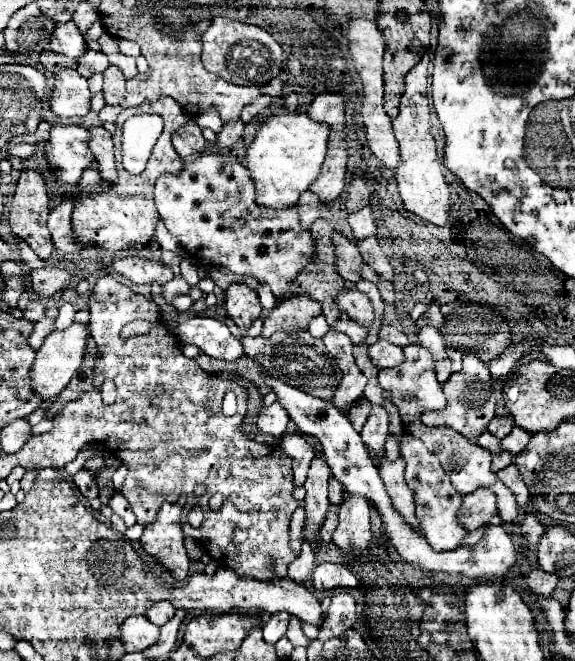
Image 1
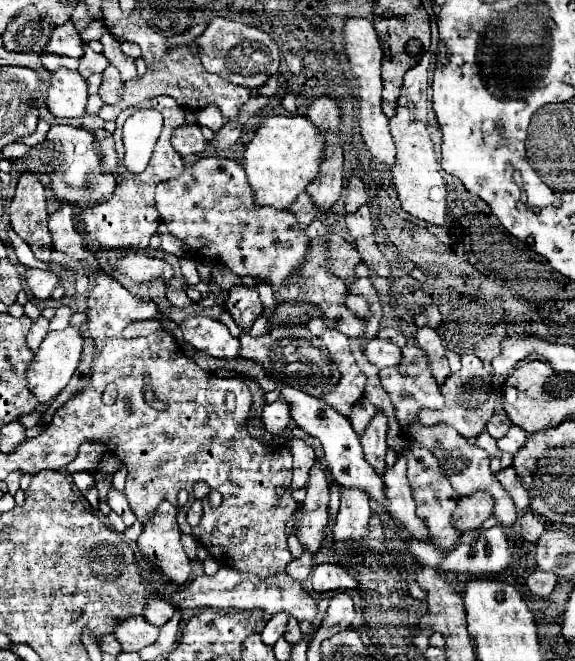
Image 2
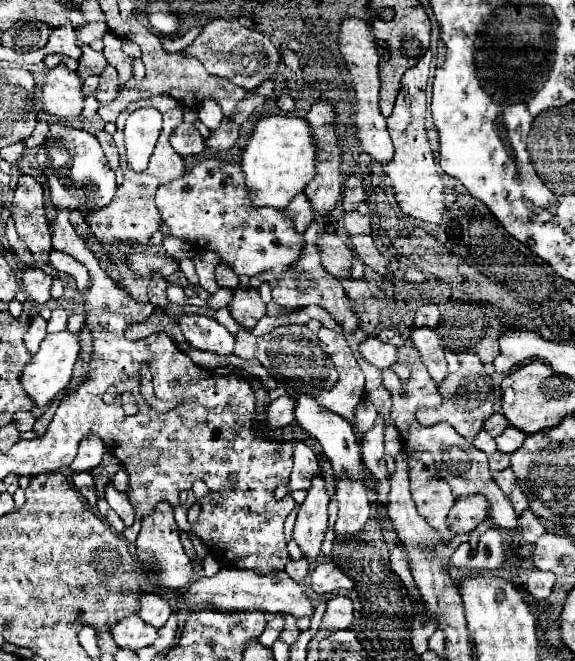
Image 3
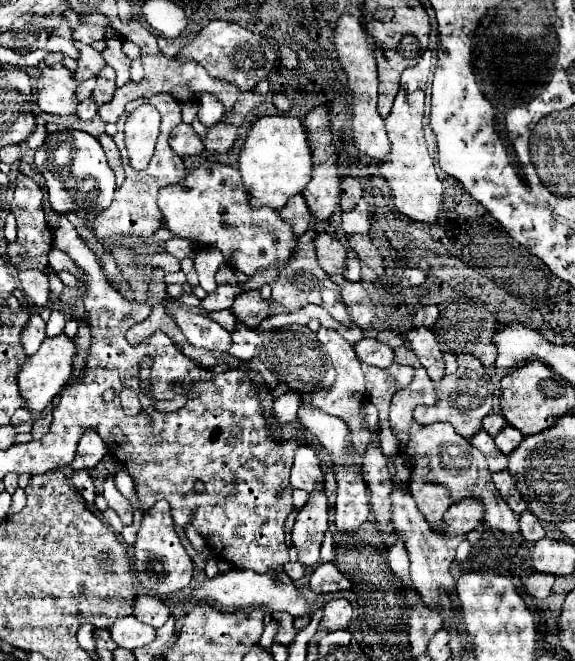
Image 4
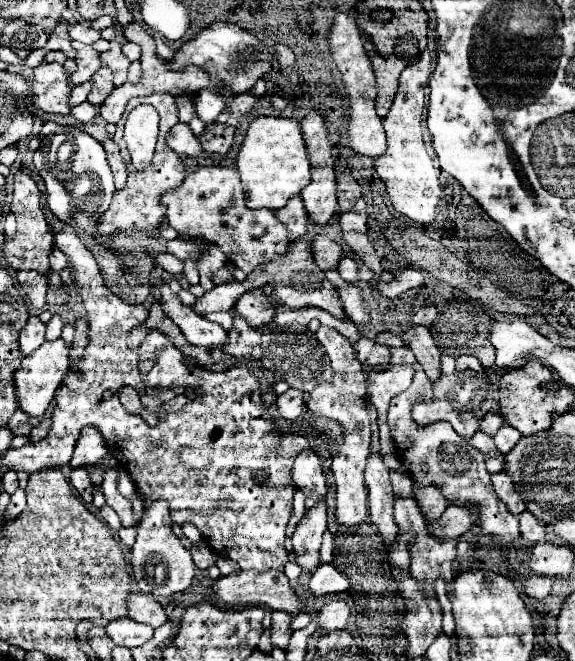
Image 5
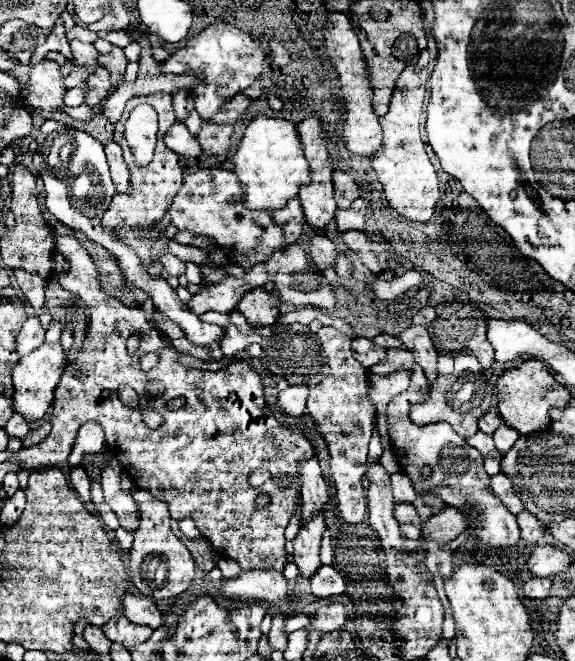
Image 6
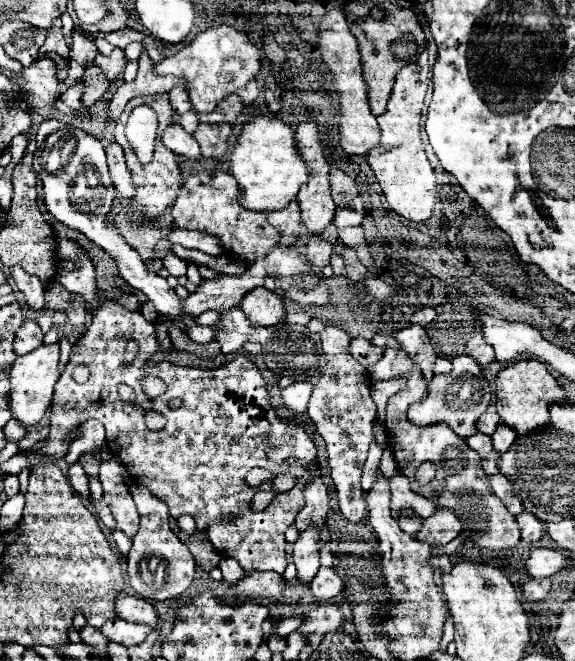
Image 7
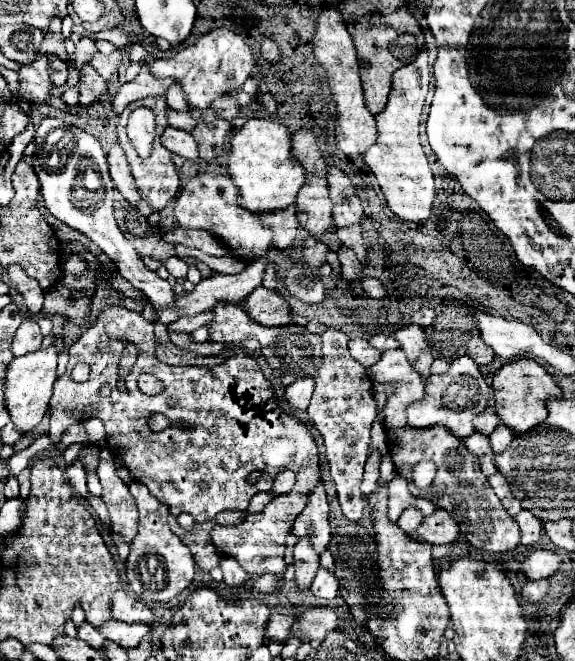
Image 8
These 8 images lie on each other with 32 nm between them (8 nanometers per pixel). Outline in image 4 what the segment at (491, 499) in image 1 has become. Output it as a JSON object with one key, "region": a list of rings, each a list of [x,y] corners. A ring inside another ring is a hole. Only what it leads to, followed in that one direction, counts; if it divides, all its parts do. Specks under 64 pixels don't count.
{"region":[[[466,498],[462,502],[452,504],[452,508],[444,516],[444,532],[450,536],[456,534],[468,534],[474,530],[484,518],[484,506],[480,506],[480,500]]]}

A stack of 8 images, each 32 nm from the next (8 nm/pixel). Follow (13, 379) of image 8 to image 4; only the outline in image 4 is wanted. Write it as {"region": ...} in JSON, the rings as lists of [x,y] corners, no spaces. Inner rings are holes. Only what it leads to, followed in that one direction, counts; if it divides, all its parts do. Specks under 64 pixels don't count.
{"region":[[[58,334],[58,336],[46,338],[42,342],[40,350],[24,362],[22,370],[18,372],[18,384],[20,384],[20,392],[26,400],[26,408],[30,412],[48,408],[52,398],[62,392],[62,388],[68,384],[68,380],[72,376],[74,358],[76,358],[76,338],[70,338],[66,334]]]}

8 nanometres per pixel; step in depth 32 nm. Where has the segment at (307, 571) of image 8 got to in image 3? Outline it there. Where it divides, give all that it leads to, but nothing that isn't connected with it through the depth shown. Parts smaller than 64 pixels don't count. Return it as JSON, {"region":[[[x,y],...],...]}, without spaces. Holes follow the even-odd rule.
{"region":[[[316,474],[312,478],[312,486],[308,488],[304,504],[298,508],[298,518],[294,526],[294,540],[308,560],[316,560],[320,554],[320,546],[328,530],[328,502],[330,496],[326,494],[324,476]]]}

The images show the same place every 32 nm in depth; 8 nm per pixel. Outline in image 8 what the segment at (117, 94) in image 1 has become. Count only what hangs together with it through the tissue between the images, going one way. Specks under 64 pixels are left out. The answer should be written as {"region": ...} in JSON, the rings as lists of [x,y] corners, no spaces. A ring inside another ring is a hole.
{"region":[[[84,64],[82,68],[82,74],[80,74],[80,104],[82,106],[90,106],[94,104],[100,94],[106,90],[108,82],[90,66],[90,64]]]}

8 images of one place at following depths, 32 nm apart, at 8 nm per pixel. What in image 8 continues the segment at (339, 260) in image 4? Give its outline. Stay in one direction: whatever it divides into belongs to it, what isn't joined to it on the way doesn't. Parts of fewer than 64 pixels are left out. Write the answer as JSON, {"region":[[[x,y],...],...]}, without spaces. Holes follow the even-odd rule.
{"region":[[[306,238],[304,242],[304,250],[302,250],[302,260],[314,268],[320,268],[326,264],[326,254],[330,252],[330,248],[320,242],[318,238]]]}

